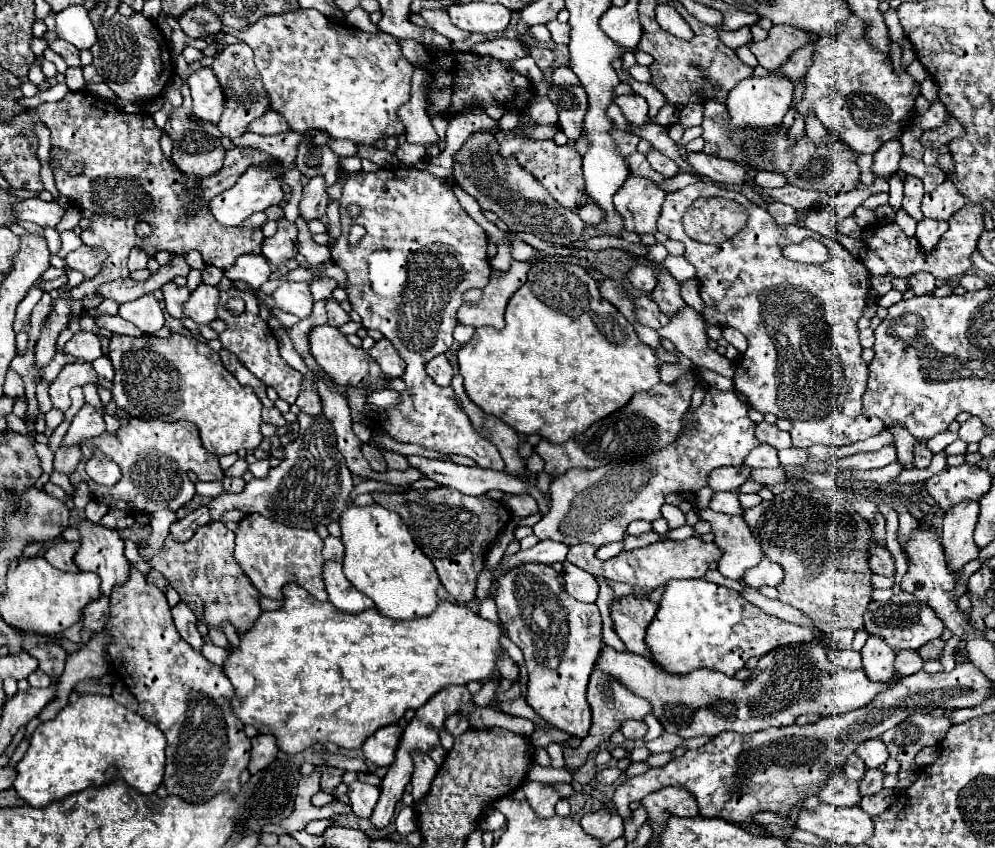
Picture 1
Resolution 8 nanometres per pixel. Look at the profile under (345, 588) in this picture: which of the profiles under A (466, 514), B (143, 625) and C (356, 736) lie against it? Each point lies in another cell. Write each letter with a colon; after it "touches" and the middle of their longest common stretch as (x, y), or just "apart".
A: apart
B: apart
C: touches (346, 612)

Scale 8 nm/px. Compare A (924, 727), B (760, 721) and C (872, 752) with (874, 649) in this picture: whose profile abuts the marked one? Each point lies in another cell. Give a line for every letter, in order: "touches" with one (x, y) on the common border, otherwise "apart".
A: apart
B: touches (873, 680)
C: apart

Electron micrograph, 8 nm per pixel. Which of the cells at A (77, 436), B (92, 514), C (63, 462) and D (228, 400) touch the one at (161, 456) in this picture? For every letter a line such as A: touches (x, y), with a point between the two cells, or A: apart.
A: touches (92, 437)
B: touches (102, 502)
C: touches (79, 461)
D: touches (177, 421)

